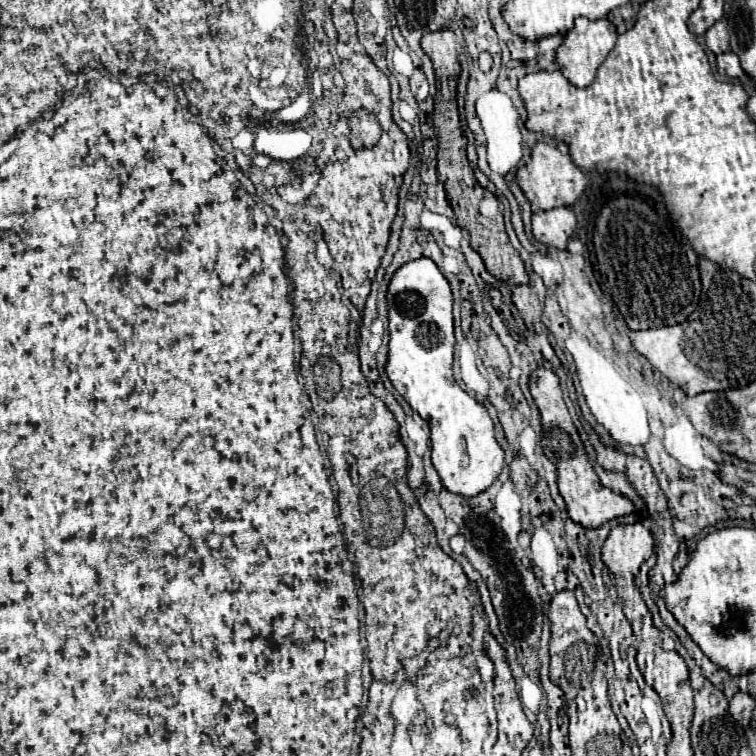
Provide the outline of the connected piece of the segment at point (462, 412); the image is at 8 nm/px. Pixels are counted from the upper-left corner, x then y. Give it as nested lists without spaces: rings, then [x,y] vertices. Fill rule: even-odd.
[[[428,257],[402,265],[388,287],[390,349],[386,373],[396,391],[430,425],[432,463],[442,485],[456,495],[474,497],[486,491],[504,467],[504,451],[494,437],[486,407],[468,395],[452,375],[454,323],[448,279]]]

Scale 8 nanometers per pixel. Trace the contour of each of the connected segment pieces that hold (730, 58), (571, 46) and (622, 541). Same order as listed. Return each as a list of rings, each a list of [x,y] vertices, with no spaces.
[[[726,51],[726,53],[718,55],[716,67],[718,67],[718,73],[720,73],[720,75],[732,77],[732,79],[744,79],[744,75],[746,75],[746,73],[742,71],[742,67],[740,67],[738,55],[732,53],[732,51]]]
[[[578,17],[574,21],[574,29],[568,31],[564,43],[556,51],[556,61],[558,61],[560,71],[564,73],[564,77],[572,85],[576,85],[580,89],[588,87],[594,81],[594,77],[596,77],[596,69],[600,67],[600,63],[612,51],[616,39],[618,39],[618,33],[616,33],[614,25],[606,17],[604,19],[596,19],[596,21],[590,21],[586,17]]]
[[[632,523],[632,525],[618,525],[610,531],[604,547],[602,547],[602,559],[606,563],[606,567],[614,573],[616,577],[616,589],[622,601],[622,609],[624,615],[630,619],[632,629],[636,631],[636,635],[642,633],[642,627],[652,627],[652,619],[650,619],[650,611],[646,607],[646,603],[640,597],[640,591],[634,583],[636,573],[640,571],[640,565],[652,555],[654,551],[654,537],[652,533],[642,525],[642,523]]]

